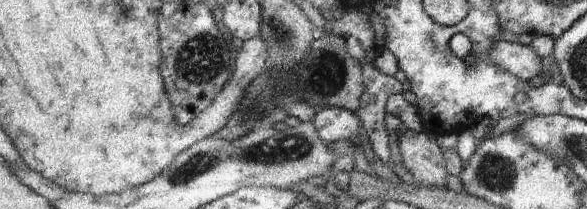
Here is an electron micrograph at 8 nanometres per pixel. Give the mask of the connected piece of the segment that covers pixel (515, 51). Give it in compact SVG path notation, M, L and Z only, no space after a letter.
M499 40L490 48L490 60L501 69L529 81L535 75L543 75L541 58L531 45Z

